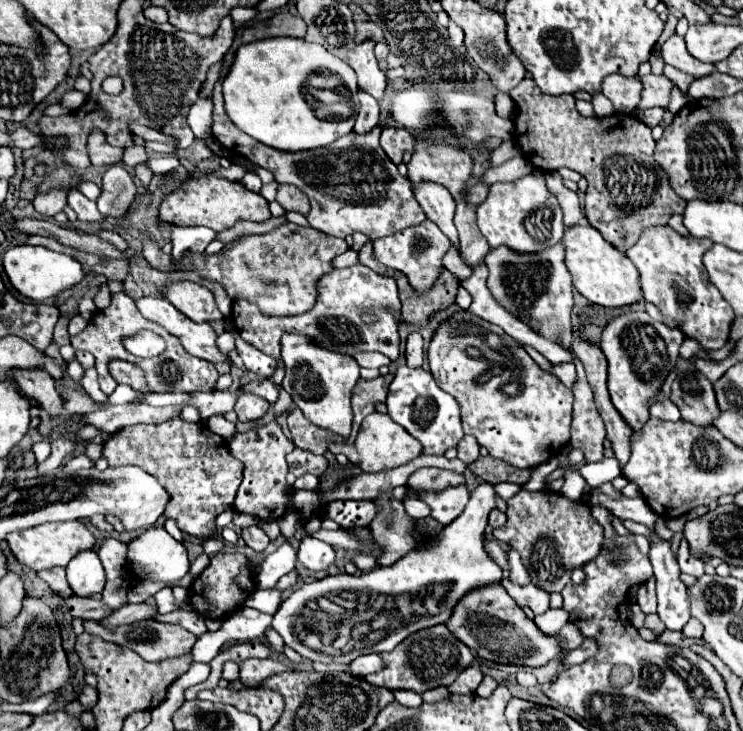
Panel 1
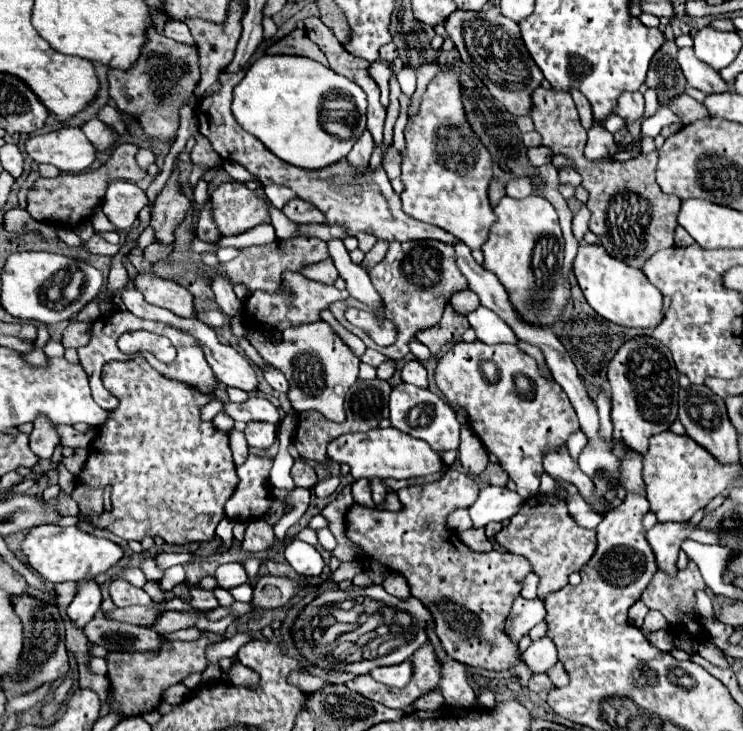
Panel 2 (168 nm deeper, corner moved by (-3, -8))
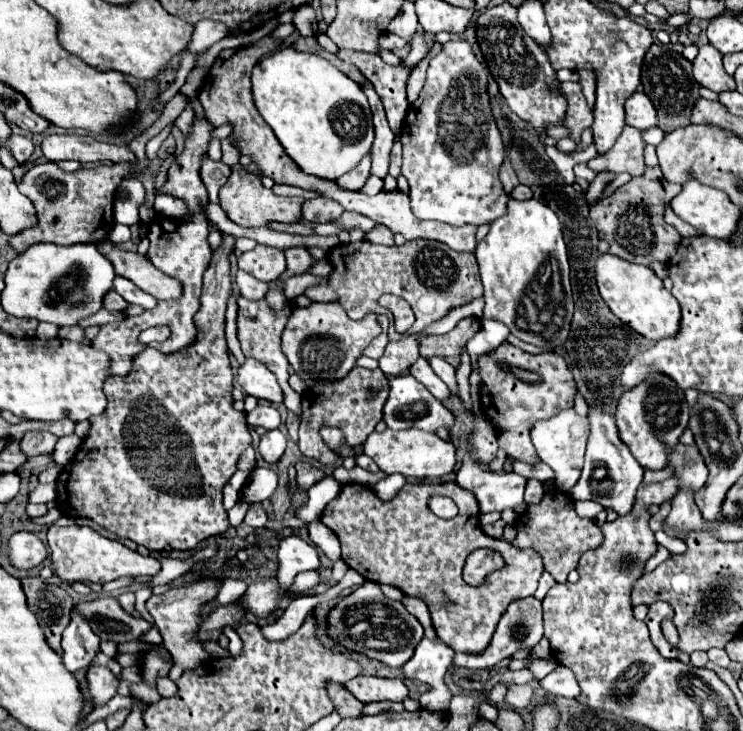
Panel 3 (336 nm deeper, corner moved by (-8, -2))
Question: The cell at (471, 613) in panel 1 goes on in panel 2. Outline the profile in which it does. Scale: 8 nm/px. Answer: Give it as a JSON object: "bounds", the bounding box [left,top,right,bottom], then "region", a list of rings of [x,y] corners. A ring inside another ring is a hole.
{"bounds":[347,468,531,670],"region":[[[451,468],[435,482],[401,488],[397,492],[405,504],[401,512],[353,504],[347,512],[347,536],[363,548],[365,556],[377,558],[405,576],[411,594],[423,600],[435,616],[435,634],[451,658],[477,668],[511,670],[523,658],[519,646],[503,628],[507,612],[521,592],[521,580],[531,572],[531,564],[511,552],[473,552],[459,540],[457,532],[445,526],[447,514],[457,508],[469,508],[479,490],[481,486],[475,478]]]}

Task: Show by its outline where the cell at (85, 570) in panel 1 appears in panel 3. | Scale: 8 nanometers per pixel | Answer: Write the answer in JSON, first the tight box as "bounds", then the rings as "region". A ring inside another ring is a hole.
{"bounds":[62,614,100,672],"region":[[[74,614],[62,634],[62,660],[70,672],[90,668],[94,656],[100,652],[100,638],[90,630],[88,622]]]}

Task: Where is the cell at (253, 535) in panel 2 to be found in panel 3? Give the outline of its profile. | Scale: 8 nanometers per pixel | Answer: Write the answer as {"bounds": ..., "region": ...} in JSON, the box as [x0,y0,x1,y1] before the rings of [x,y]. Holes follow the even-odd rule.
{"bounds":[244,502,268,528],"region":[[[260,502],[250,504],[250,508],[248,508],[248,512],[246,512],[246,518],[244,518],[244,524],[252,526],[252,528],[264,528],[266,520],[268,520],[268,516],[266,516],[264,506],[262,506]]]}

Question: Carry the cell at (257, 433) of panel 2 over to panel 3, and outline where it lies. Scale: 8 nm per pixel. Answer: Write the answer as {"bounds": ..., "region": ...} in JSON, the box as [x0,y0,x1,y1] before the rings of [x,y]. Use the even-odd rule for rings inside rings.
{"bounds":[258,430,286,464],"region":[[[268,430],[258,446],[260,456],[268,462],[268,464],[276,464],[286,448],[286,436],[280,430]]]}

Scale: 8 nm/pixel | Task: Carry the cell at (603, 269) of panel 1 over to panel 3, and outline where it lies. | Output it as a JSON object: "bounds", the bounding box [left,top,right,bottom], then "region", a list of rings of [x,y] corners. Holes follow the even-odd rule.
{"bounds":[596,254,680,342],"region":[[[602,254],[596,260],[596,282],[608,308],[640,336],[658,342],[672,338],[672,334],[680,330],[680,304],[664,288],[662,280],[652,272],[652,268],[614,258],[612,254]]]}

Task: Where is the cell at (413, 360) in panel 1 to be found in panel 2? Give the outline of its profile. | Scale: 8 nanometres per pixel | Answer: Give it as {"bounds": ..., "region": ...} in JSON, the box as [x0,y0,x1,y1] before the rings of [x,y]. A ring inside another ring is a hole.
{"bounds":[401,358,427,388],"region":[[[417,358],[405,362],[405,366],[401,370],[401,378],[403,378],[403,382],[409,382],[409,384],[415,384],[415,386],[421,386],[421,388],[427,388],[427,372],[425,372],[423,364]]]}

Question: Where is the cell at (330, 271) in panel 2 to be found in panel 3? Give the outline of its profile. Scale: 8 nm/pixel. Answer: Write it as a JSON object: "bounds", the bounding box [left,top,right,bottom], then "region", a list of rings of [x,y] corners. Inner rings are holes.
{"bounds":[282,248,316,276],"region":[[[286,248],[284,250],[284,254],[286,254],[286,264],[288,264],[288,268],[286,268],[286,274],[282,274],[282,276],[294,276],[294,274],[304,274],[316,260],[308,254],[308,250],[306,248]]]}

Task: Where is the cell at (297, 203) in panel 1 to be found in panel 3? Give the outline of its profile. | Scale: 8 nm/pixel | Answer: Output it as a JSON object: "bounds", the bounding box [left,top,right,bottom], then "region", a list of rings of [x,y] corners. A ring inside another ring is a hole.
{"bounds":[302,196,344,222],"region":[[[324,196],[306,200],[302,206],[302,218],[308,222],[332,222],[332,220],[338,220],[342,212],[344,208],[338,202]]]}

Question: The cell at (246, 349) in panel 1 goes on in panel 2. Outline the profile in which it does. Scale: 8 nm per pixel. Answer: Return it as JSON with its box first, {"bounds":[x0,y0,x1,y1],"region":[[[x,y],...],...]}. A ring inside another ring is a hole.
{"bounds":[259,366,289,392],"region":[[[261,366],[261,368],[259,368],[259,372],[261,372],[261,376],[271,384],[271,388],[273,388],[273,390],[287,392],[289,384],[287,384],[285,376],[283,376],[275,366]]]}

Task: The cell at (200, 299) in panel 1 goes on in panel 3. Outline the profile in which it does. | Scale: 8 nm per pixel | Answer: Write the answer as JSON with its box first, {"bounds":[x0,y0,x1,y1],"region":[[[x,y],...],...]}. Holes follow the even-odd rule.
{"bounds":[98,240,182,300],"region":[[[104,240],[98,246],[98,250],[112,262],[114,272],[118,276],[132,280],[140,290],[154,296],[156,300],[180,298],[180,294],[182,294],[180,282],[176,282],[174,278],[170,278],[166,274],[160,274],[160,270],[156,270],[152,266],[152,262],[148,262],[146,256],[140,256],[138,252],[128,252],[128,250],[116,248],[110,240]]]}

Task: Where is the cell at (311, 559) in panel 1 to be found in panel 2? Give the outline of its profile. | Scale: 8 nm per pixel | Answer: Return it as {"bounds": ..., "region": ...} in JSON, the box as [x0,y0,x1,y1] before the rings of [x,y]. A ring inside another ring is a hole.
{"bounds":[285,540,325,576],"region":[[[293,540],[287,544],[285,558],[293,566],[293,570],[303,576],[319,576],[325,568],[325,562],[315,546],[301,540]]]}

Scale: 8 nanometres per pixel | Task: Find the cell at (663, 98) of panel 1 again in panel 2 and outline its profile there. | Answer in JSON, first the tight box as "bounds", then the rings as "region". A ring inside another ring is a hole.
{"bounds":[667,96,709,124],"region":[[[675,96],[675,100],[669,100],[667,102],[667,108],[673,110],[675,114],[679,114],[683,118],[683,124],[691,124],[695,120],[701,120],[701,118],[707,118],[709,112],[703,104],[699,104],[697,100],[693,100],[691,96]]]}

